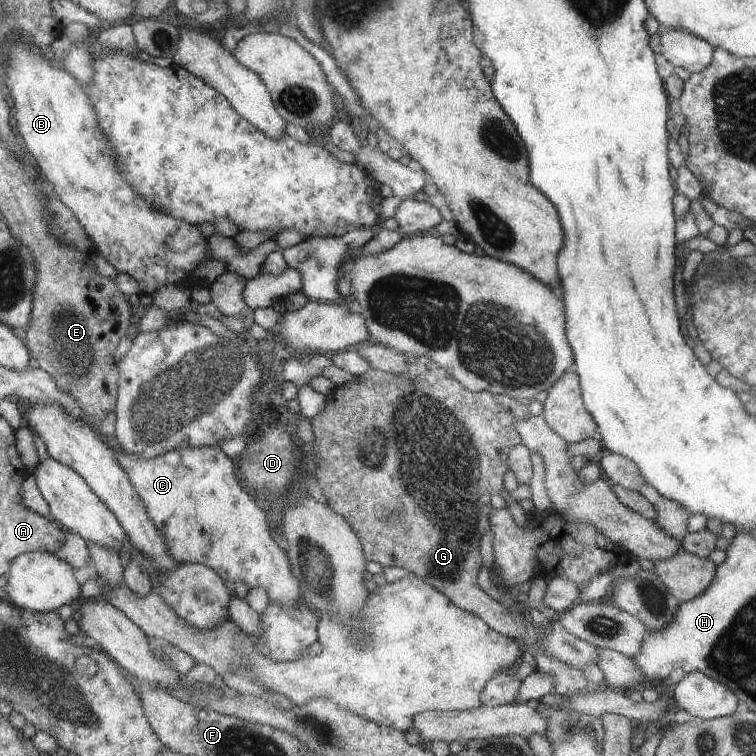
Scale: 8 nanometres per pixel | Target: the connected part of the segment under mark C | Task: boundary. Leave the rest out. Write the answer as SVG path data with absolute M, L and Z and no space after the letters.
M115 442L108 443L112 447L113 455L116 462L122 467L122 470L128 475L129 481L136 489L137 495L142 499L148 516L152 519L152 522L157 526L158 532L165 540L165 545L169 550L169 553L177 560L178 564L185 565L186 563L200 563L212 570L216 571L216 574L223 580L233 580L244 582L247 588L250 590L257 586L262 586L266 590L270 601L278 601L279 603L286 603L289 605L294 601L300 599L301 589L299 588L299 582L291 571L289 563L289 557L286 552L280 548L280 546L272 539L267 517L265 516L265 507L258 502L246 488L240 482L238 478L238 472L236 471L236 464L232 462L225 452L219 446L216 447L186 447L183 449L176 449L167 452L166 454L154 457L153 459L142 460L133 454L124 453L121 448L118 448Z

